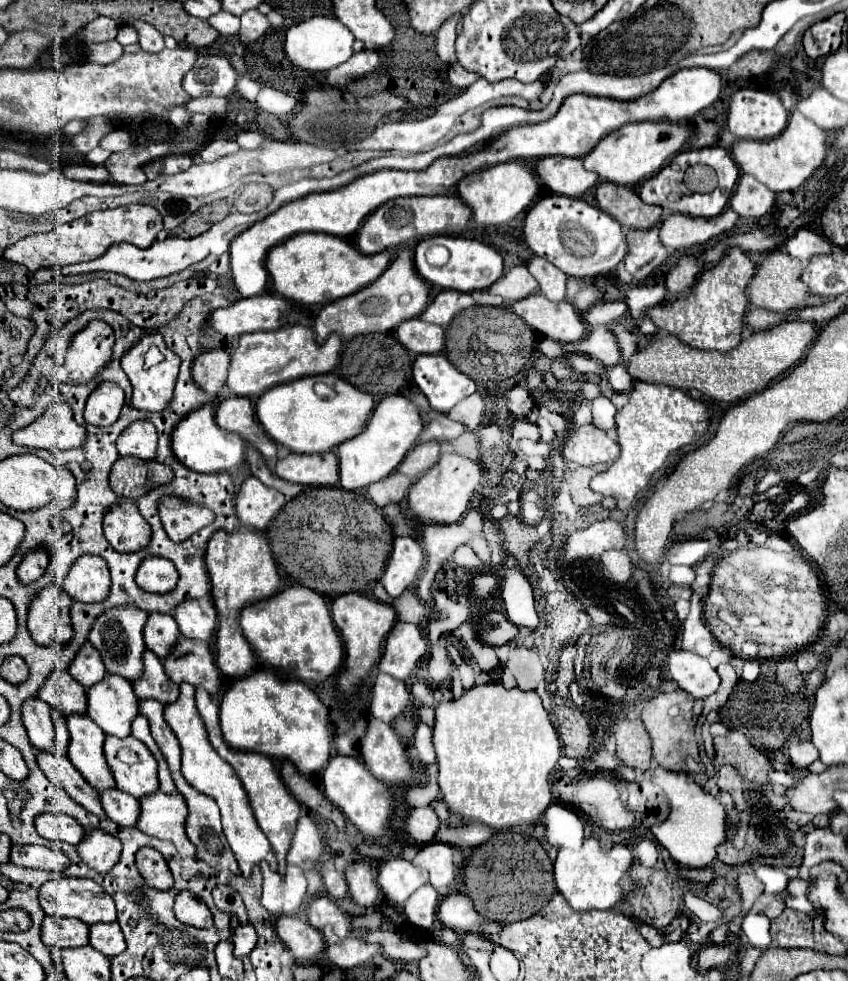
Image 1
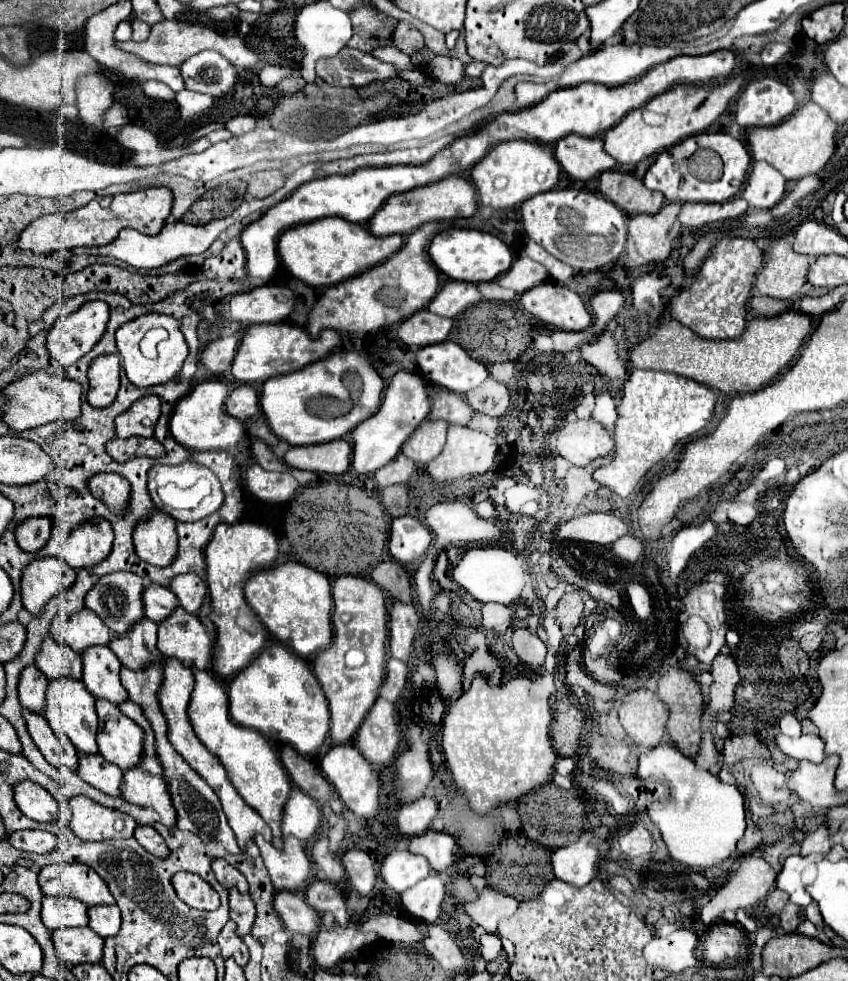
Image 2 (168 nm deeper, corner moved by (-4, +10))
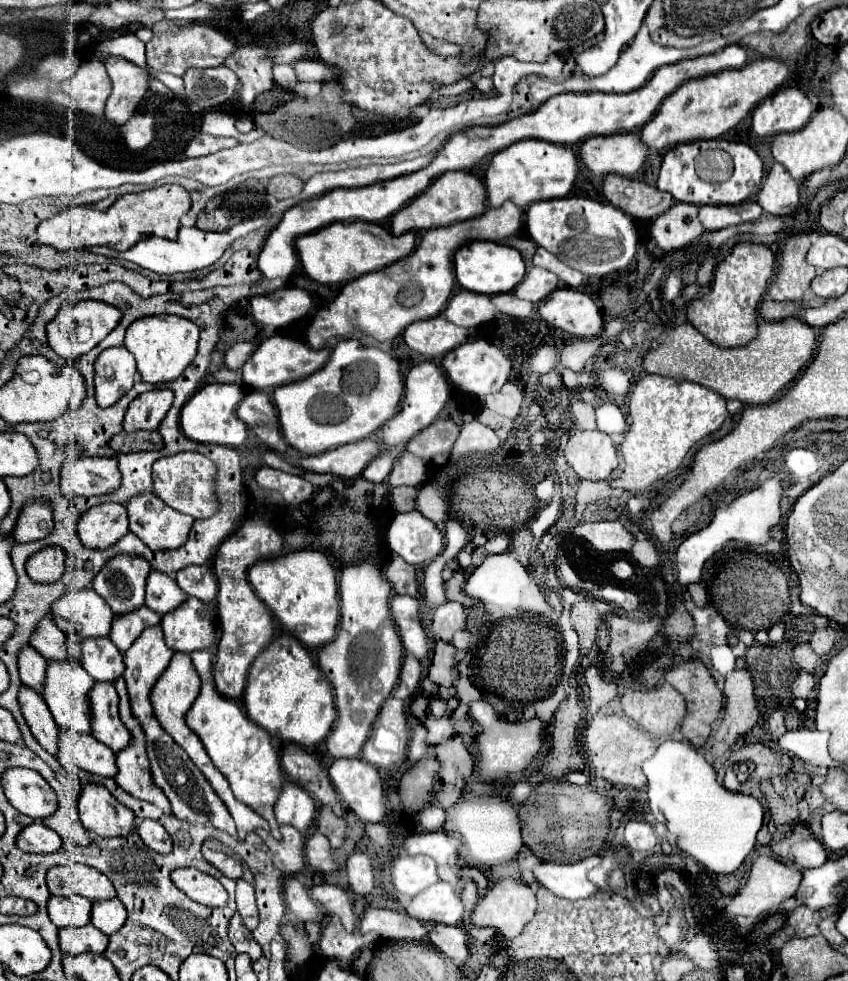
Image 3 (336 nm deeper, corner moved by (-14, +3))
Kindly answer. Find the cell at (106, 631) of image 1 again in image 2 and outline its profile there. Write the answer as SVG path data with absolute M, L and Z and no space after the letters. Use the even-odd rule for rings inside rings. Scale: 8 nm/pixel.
M134 573L104 575L86 595L86 607L92 609L116 637L124 637L132 629L132 625L136 625L144 617L144 605L142 605L144 589L146 589L144 581Z

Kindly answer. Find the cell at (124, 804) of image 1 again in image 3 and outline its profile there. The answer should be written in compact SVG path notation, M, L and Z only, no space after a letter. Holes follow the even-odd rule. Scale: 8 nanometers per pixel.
M58 728L58 758L60 750L72 750L72 762L86 772L100 774L106 778L116 776L116 756L114 752L100 744L92 734L84 736L82 732L68 732Z

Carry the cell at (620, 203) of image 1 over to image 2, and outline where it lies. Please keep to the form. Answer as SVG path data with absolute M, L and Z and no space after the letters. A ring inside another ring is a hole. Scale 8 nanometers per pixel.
M604 171L600 175L600 191L606 199L630 215L654 215L664 205L664 195L646 189L646 185L624 171Z

